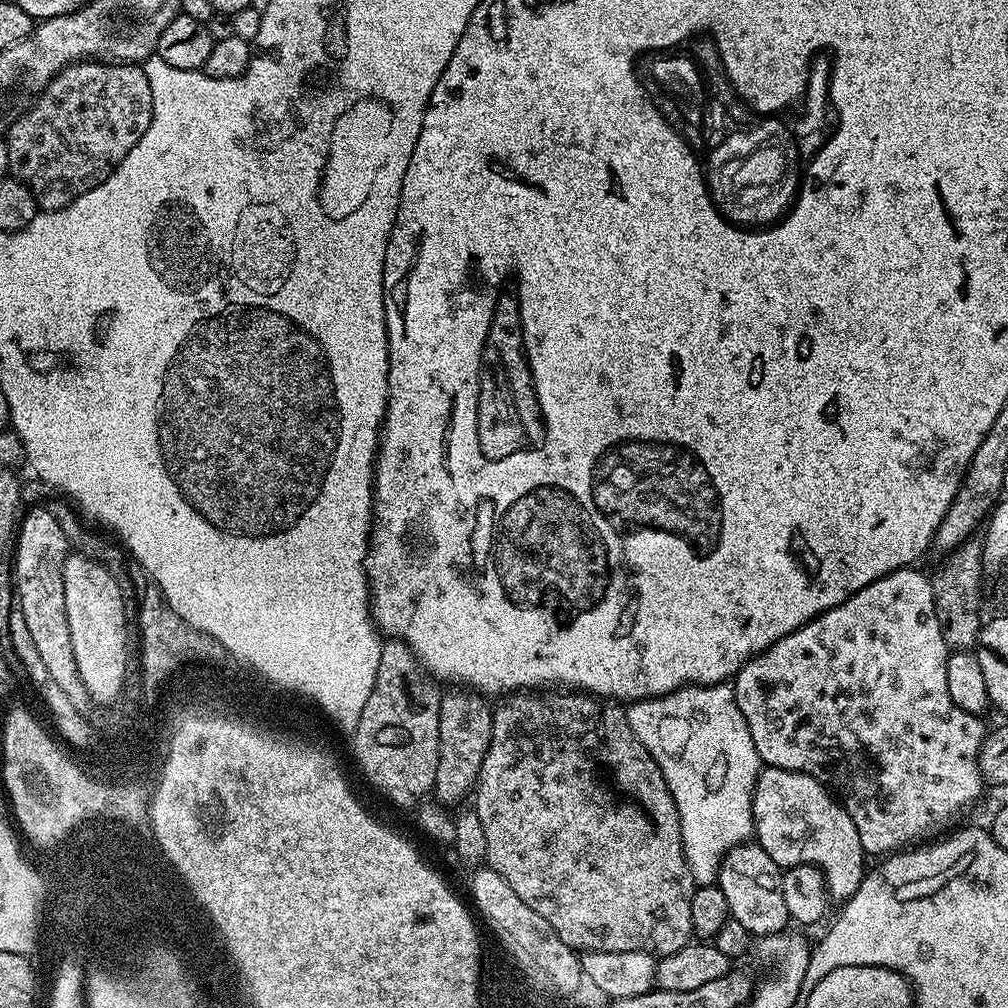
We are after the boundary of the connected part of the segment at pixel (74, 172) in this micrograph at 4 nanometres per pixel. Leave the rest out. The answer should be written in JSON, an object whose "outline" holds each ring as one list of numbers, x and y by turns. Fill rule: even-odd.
{"outline":[[77,62,69,64,48,81,31,108,12,121,6,133,8,167,11,175,25,184,36,199,37,209,45,212,62,210,91,188,96,188,138,146,138,138,146,134,152,117,150,82,143,67,135,64]]}

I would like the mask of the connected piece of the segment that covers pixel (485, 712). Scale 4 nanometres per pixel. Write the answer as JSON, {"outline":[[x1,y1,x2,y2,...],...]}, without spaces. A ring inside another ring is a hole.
{"outline":[[448,690,440,697,440,757,434,785,435,799,441,805,453,806,464,795,471,793,480,779,480,767,484,761,484,752,488,749,489,732,492,726,493,709,488,708,489,701,475,690]]}

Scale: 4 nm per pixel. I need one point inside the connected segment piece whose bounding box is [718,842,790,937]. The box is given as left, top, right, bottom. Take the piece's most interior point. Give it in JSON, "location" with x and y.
{"location":[761,909]}

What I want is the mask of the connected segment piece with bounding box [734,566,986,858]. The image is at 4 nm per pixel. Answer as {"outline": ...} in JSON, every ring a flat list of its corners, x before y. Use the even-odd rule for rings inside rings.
{"outline":[[915,567,899,568,896,572,878,578,870,586,858,590,846,602,829,612,816,616,810,623,795,628,786,638,774,642,761,655,749,660,734,677,736,684,736,707,742,714,750,732,750,738,761,761,769,768,784,768,787,772,805,772,813,780,824,785,847,812,858,830,865,853,869,857,887,857,907,849,919,836,940,828,955,812,968,808,980,796,982,777,980,774,980,746,986,736,986,727,979,715,963,712,952,707,952,699,946,690,946,666,942,656,928,652,924,656,924,644,940,644,940,623,936,617,936,599,932,593,932,582,927,575,915,572]]}

